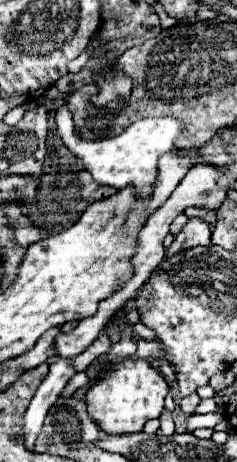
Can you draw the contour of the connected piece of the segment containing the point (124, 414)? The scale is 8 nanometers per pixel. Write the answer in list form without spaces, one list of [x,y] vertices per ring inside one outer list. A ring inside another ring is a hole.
[[[126,357],[108,365],[88,387],[88,413],[106,433],[134,433],[142,431],[148,419],[154,419],[164,409],[168,383],[164,375],[146,359]]]

